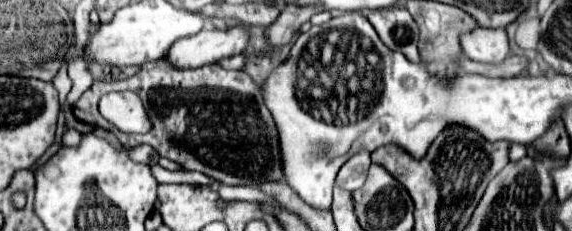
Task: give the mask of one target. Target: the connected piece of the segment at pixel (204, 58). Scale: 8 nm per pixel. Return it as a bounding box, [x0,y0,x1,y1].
[164,28,248,68]

